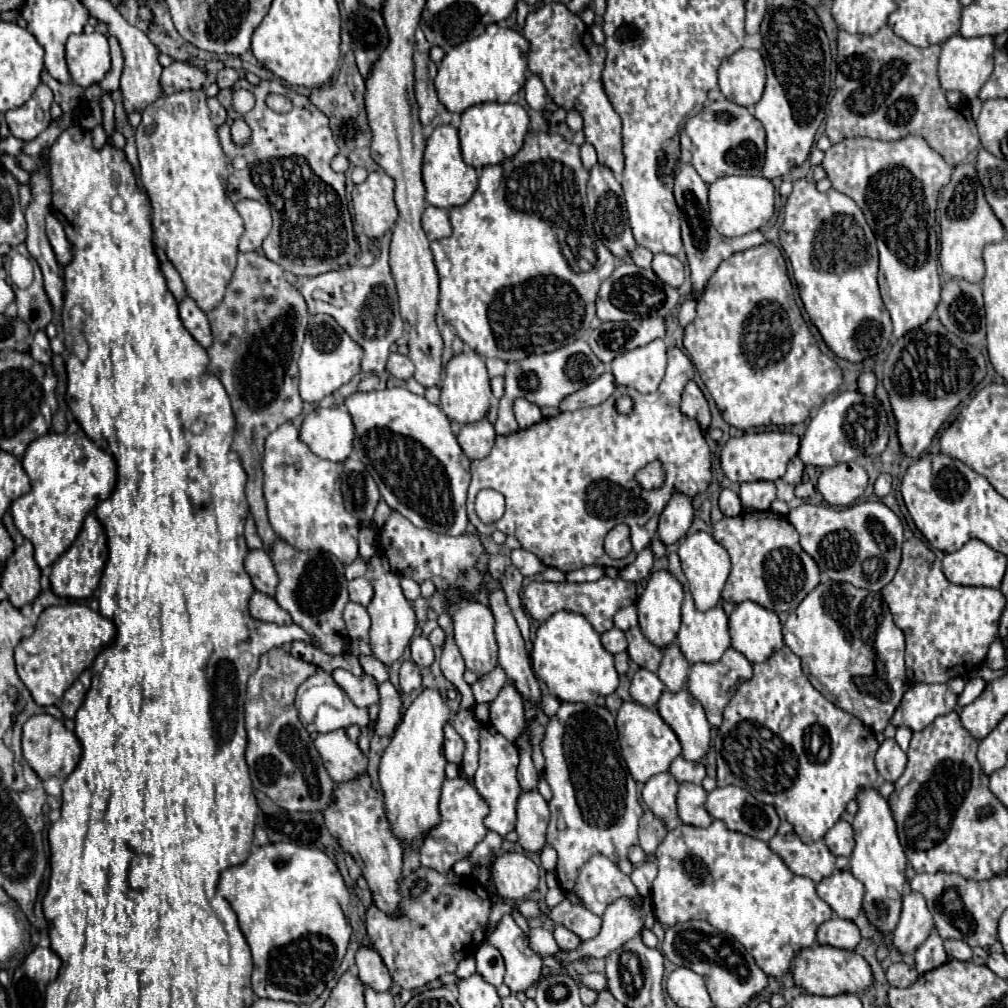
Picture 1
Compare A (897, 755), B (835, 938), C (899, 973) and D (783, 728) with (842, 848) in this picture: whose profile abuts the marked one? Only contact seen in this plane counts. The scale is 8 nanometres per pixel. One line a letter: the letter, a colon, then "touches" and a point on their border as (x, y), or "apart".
A: apart
B: apart
C: apart
D: touches (832, 826)

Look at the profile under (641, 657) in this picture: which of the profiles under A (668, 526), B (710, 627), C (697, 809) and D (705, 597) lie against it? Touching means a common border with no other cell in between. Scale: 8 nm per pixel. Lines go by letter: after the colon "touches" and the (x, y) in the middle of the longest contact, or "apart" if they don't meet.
A: apart
B: apart
C: apart
D: apart

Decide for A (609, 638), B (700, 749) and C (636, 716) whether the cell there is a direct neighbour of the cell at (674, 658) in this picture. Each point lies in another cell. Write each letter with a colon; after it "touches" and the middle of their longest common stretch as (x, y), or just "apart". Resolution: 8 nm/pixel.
A: apart
B: touches (676, 691)
C: apart

